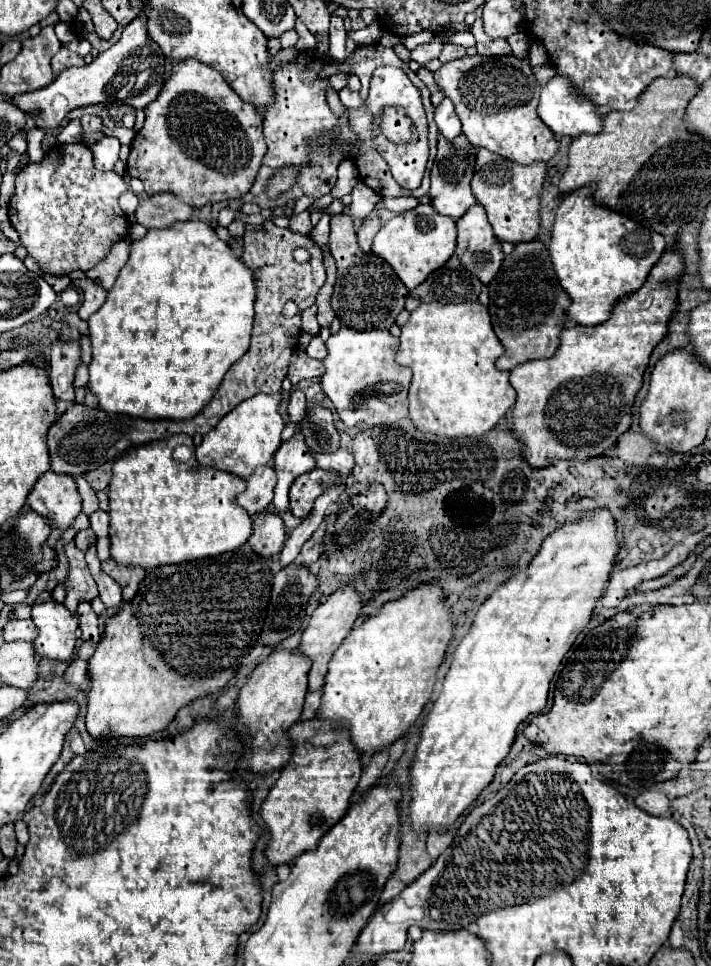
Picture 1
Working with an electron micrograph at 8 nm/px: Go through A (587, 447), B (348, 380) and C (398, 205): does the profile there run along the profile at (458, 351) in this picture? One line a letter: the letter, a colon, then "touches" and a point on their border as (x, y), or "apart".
A: touches (514, 391)
B: touches (410, 378)
C: apart

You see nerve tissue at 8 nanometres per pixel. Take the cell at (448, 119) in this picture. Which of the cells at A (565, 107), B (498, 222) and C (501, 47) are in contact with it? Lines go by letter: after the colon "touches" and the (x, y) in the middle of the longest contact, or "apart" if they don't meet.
A: apart
B: apart
C: apart

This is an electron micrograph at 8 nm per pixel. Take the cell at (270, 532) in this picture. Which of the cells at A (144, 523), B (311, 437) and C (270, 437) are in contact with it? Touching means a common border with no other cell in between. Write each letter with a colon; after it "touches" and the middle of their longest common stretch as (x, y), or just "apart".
A: touches (251, 531)
B: apart
C: apart

